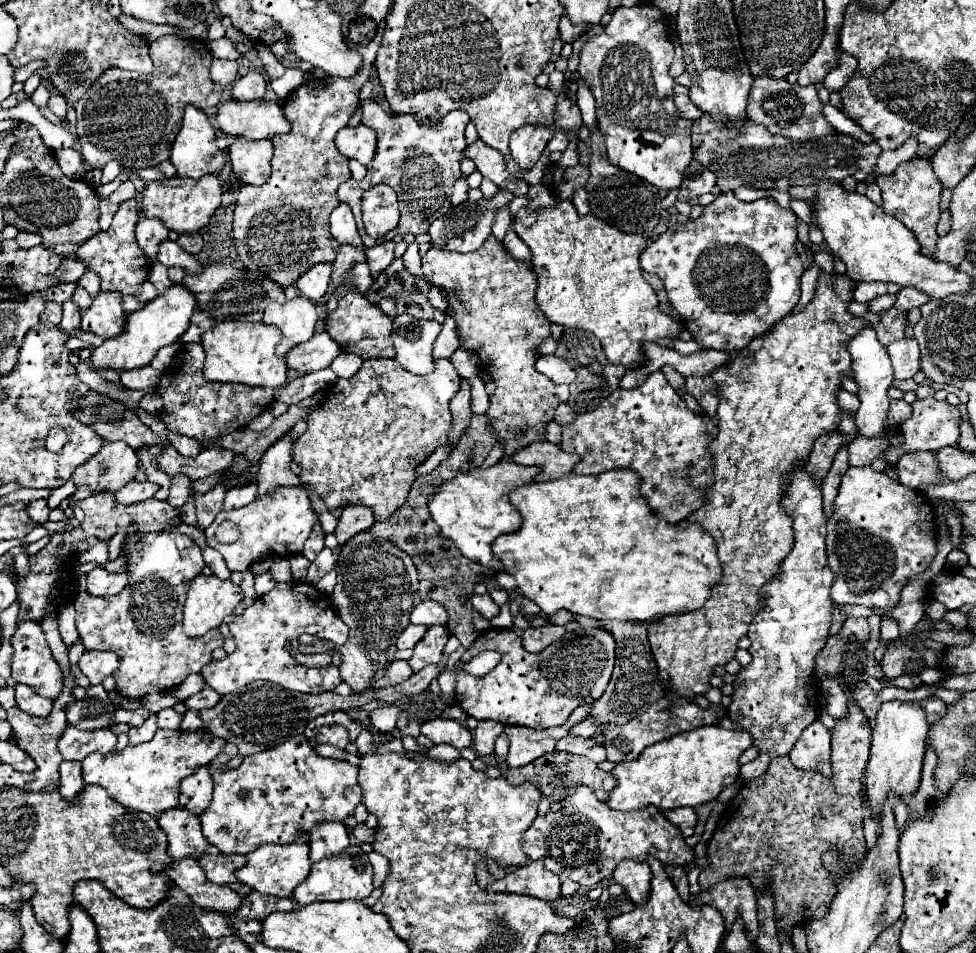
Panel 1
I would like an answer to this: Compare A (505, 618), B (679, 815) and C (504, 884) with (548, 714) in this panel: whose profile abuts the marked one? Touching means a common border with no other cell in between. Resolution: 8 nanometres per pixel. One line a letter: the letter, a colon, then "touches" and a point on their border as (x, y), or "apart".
A: touches (502, 629)
B: apart
C: apart

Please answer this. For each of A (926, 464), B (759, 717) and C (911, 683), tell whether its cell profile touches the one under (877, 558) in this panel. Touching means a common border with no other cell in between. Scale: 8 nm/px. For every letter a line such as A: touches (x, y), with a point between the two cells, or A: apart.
A: touches (907, 486)
B: touches (827, 563)
C: apart

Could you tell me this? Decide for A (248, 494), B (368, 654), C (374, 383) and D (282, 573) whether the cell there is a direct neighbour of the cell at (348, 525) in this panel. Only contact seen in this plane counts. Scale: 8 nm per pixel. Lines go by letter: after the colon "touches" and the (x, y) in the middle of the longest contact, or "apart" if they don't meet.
A: apart
B: touches (353, 535)
C: touches (365, 505)
D: apart

